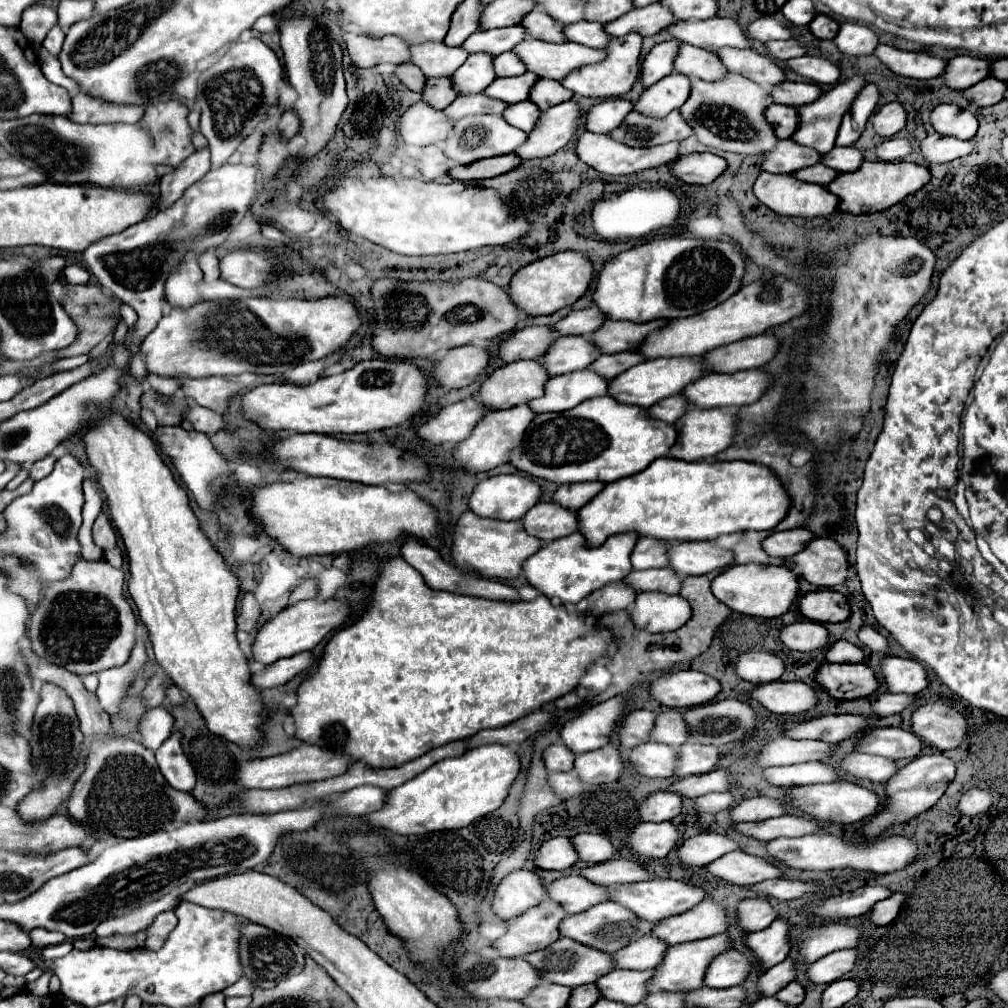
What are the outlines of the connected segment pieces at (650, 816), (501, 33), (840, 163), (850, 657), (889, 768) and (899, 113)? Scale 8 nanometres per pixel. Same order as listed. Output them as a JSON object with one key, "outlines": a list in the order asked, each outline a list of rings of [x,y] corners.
{"outlines":[[[[659,791],[647,797],[647,801],[639,807],[639,815],[643,821],[671,821],[683,811],[681,797],[669,791]]],[[[511,25],[511,27],[503,27],[503,29],[473,33],[463,43],[463,49],[467,49],[469,53],[487,51],[491,55],[501,55],[505,51],[511,51],[517,43],[521,43],[525,39],[529,39],[527,29],[521,25]]],[[[833,147],[829,153],[823,155],[821,161],[837,169],[839,173],[851,173],[851,171],[857,171],[865,159],[863,159],[863,153],[857,151],[855,147]]],[[[841,639],[837,643],[833,643],[825,655],[825,659],[829,663],[863,663],[865,661],[865,653],[861,647]]],[[[851,753],[849,757],[843,759],[839,769],[857,779],[883,781],[883,783],[889,781],[899,771],[895,761],[879,755],[867,755],[867,753]]],[[[887,103],[873,115],[871,121],[873,121],[877,135],[893,137],[905,127],[907,115],[905,115],[905,109],[901,103]]]]}

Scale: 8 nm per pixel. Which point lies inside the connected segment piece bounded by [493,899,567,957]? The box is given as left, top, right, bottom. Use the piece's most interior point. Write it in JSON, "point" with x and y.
{"point":[539,927]}

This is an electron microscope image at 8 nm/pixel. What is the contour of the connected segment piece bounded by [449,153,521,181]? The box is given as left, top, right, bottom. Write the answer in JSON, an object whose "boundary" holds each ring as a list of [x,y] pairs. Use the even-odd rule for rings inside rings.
{"boundary":[[[509,153],[509,155],[499,155],[499,157],[489,157],[489,159],[479,159],[471,165],[459,165],[449,171],[449,177],[459,179],[459,181],[479,181],[479,179],[491,179],[495,175],[503,175],[507,171],[513,171],[519,167],[521,159],[519,155]]]}

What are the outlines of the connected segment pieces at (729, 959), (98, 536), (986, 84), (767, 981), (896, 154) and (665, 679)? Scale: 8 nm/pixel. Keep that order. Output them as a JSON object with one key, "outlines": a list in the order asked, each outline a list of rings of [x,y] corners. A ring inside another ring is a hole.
{"outlines":[[[[735,949],[725,951],[723,955],[719,955],[711,961],[707,975],[705,975],[705,985],[713,987],[713,989],[727,989],[727,987],[741,985],[747,981],[751,969],[753,969],[753,965],[751,965],[749,957],[741,955]]],[[[101,513],[95,519],[95,525],[93,525],[93,541],[101,549],[111,549],[117,543],[115,529],[113,529],[113,525],[111,525],[111,521],[109,521],[109,517],[105,513]]],[[[989,75],[981,83],[965,89],[965,97],[979,107],[987,107],[987,105],[995,105],[995,103],[1003,101],[1005,91],[1007,91],[1007,81],[991,79],[991,75]]],[[[787,957],[783,963],[767,969],[765,975],[759,979],[761,993],[767,997],[777,995],[783,987],[787,987],[791,981],[795,981],[795,977],[797,977],[797,963],[791,957]]],[[[893,137],[883,141],[881,145],[875,147],[875,153],[881,161],[901,161],[903,157],[907,157],[913,151],[913,145],[909,139],[901,139],[901,137]]],[[[673,671],[651,683],[651,695],[667,707],[697,707],[713,701],[721,683],[699,671]]]]}

